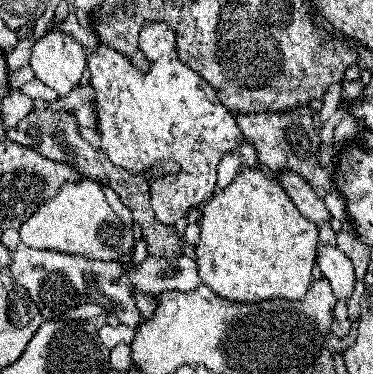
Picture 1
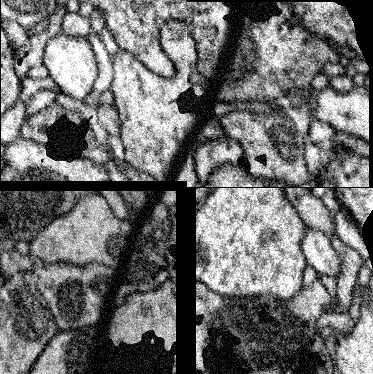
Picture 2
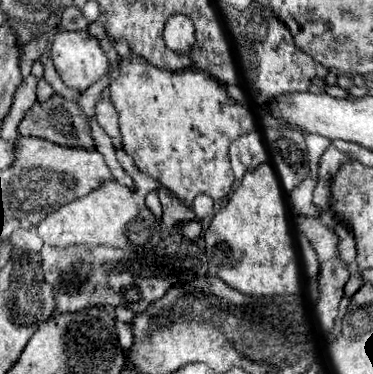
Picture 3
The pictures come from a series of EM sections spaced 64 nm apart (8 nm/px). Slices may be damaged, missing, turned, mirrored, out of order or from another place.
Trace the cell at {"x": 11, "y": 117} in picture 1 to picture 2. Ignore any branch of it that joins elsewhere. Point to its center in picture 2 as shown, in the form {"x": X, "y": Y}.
{"x": 44, "y": 98}

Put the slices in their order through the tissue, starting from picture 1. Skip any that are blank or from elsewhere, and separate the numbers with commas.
1, 2, 3

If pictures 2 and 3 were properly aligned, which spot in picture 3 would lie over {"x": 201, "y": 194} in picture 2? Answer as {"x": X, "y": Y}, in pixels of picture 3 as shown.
{"x": 227, "y": 191}

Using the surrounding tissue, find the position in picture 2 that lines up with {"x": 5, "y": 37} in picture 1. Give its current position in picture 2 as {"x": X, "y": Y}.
{"x": 14, "y": 34}

